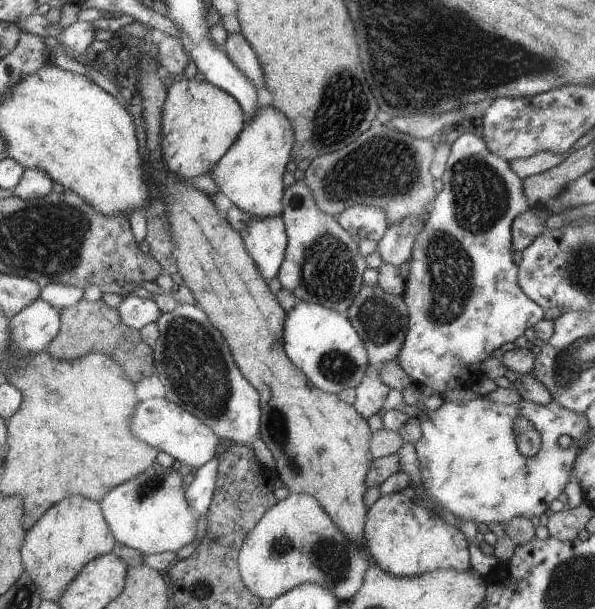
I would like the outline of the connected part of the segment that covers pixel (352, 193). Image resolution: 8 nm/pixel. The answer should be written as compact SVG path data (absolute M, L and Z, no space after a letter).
M376 125L348 145L312 158L302 181L312 190L321 212L336 216L348 206L368 204L384 212L389 226L406 216L422 216L432 203L437 194L429 172L433 153L431 139L413 138L386 125Z

